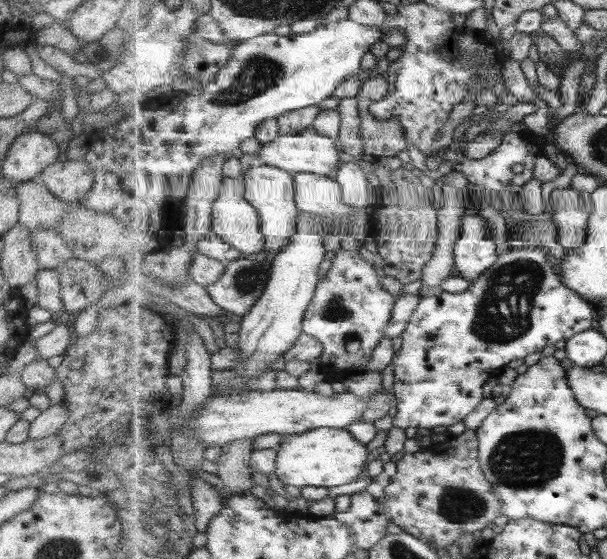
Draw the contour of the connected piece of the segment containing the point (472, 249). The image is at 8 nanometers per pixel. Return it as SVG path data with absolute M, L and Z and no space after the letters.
M465 215L462 222L461 239L455 245L456 270L459 276L465 277L468 281L476 281L480 274L483 274L498 261L501 254L497 253L497 244L491 236L489 222L479 215Z

